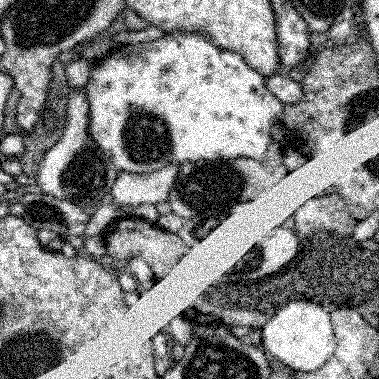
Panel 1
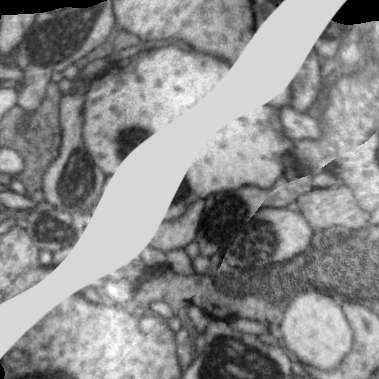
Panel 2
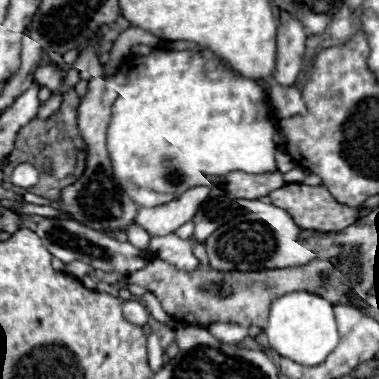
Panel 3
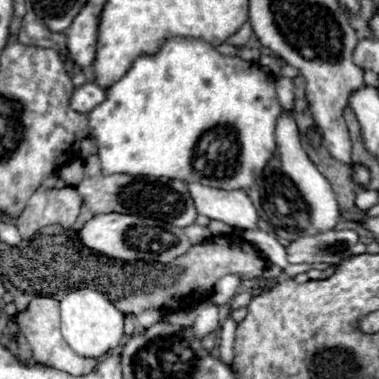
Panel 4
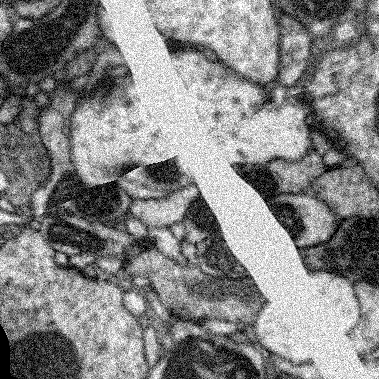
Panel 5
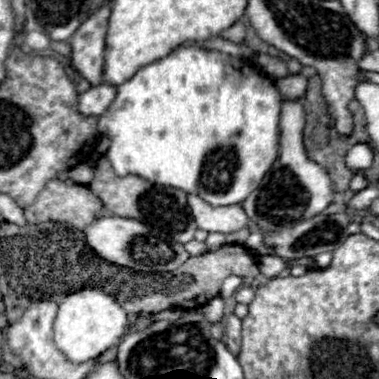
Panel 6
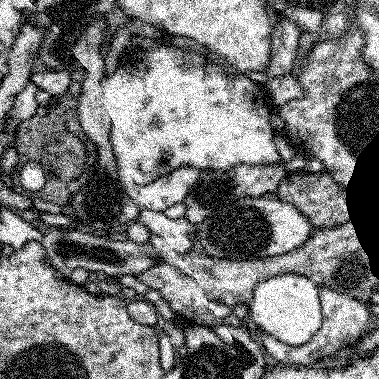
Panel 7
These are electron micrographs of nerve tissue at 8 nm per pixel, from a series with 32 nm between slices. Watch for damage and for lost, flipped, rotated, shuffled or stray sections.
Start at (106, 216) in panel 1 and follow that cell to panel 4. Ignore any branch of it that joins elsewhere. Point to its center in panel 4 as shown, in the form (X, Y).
(272, 251)

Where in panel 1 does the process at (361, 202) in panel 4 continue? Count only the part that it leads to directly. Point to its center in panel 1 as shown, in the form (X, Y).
(12, 167)

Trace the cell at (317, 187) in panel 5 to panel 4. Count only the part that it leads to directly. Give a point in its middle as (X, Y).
(59, 206)

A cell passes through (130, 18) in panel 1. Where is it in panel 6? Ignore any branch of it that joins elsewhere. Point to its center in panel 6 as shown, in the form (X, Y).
(237, 34)

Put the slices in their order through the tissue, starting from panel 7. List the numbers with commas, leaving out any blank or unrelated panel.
7, 3, 5, 2, 6, 1, 4

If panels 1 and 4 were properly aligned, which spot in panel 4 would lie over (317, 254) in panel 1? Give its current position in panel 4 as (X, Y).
(57, 250)

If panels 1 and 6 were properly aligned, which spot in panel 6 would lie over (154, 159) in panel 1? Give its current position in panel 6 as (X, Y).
(210, 192)

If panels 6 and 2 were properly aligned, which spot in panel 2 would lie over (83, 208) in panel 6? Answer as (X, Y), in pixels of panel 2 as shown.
(313, 207)

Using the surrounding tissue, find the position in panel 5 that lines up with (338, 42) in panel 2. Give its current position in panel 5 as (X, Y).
(333, 20)

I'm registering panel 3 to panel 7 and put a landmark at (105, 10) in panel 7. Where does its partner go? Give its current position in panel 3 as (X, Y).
(108, 17)

